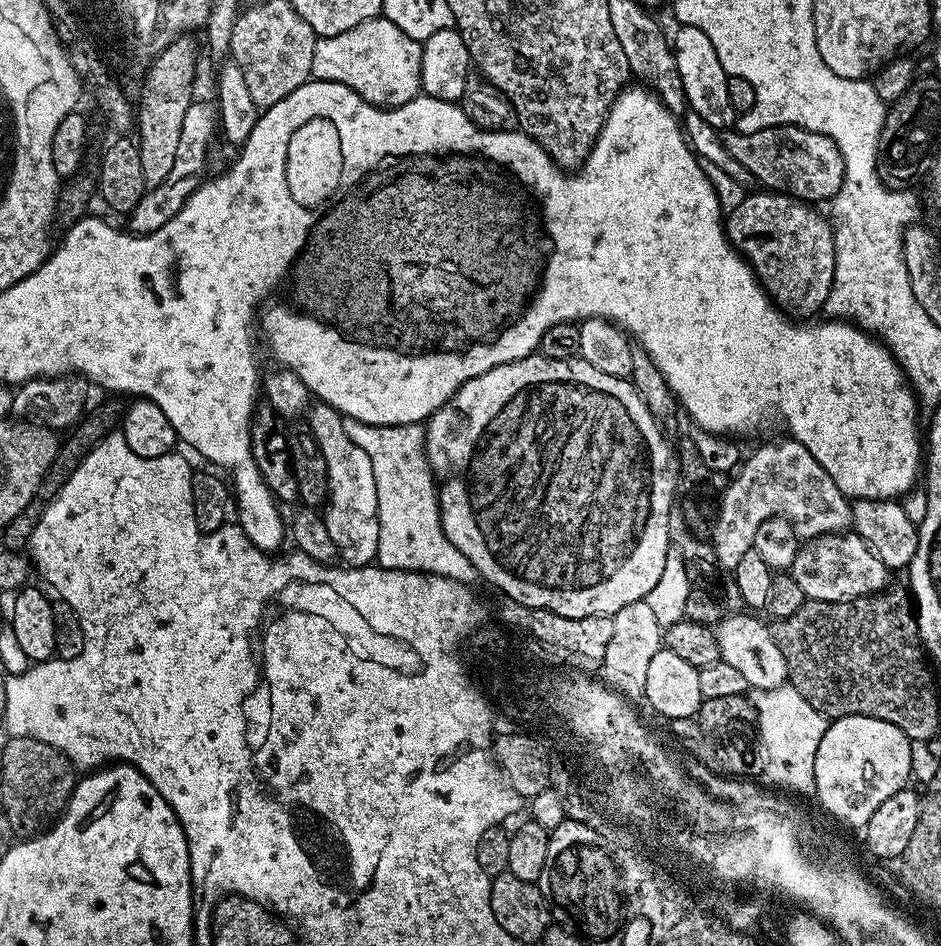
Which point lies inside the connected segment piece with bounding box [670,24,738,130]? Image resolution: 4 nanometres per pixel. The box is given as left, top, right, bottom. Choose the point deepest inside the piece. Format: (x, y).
(704, 80)

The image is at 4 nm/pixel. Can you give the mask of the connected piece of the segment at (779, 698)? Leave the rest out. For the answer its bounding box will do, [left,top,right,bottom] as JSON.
[754,682,829,797]

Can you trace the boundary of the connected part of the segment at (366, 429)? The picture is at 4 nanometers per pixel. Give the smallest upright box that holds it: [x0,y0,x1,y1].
[345,419,477,585]

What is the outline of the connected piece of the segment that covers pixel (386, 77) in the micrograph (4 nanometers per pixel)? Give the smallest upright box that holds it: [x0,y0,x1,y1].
[327,18,422,102]

